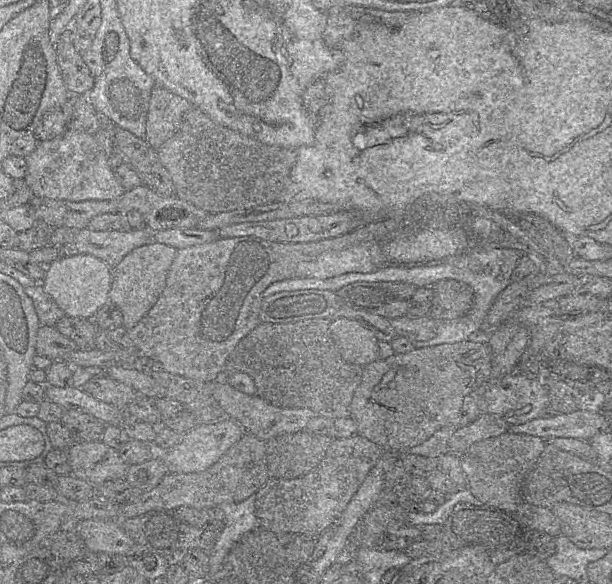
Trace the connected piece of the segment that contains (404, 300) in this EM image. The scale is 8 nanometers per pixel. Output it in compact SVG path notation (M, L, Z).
M355 282L335 293L345 305L388 320L406 315L416 287L403 282Z

